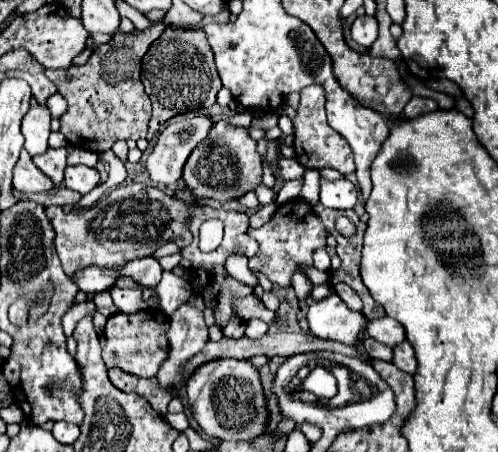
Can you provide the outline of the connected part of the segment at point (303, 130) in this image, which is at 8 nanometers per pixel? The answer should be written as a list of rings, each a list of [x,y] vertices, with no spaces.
[[[308,86],[300,92],[300,108],[298,116],[294,118],[294,150],[296,150],[296,160],[304,168],[334,168],[342,172],[344,176],[354,172],[354,154],[348,146],[348,142],[328,126],[326,122],[326,92],[322,86]]]

